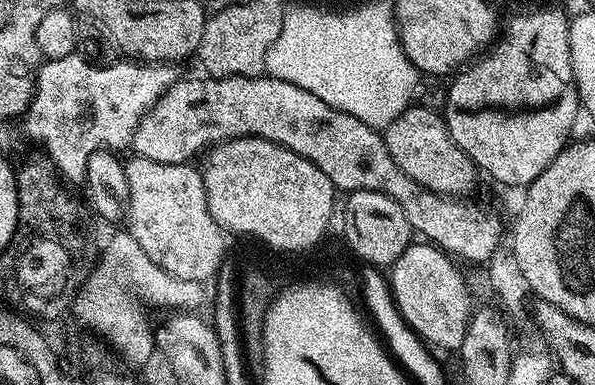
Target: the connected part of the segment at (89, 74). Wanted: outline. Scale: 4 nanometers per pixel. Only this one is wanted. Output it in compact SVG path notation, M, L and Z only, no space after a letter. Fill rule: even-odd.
M78 53L63 56L63 60L42 61L37 71L37 89L23 121L29 125L32 137L48 143L61 166L74 174L81 171L89 155L100 147L128 147L132 143L141 115L173 85L173 70L169 64L142 64L137 60L118 60L113 66L93 66Z

